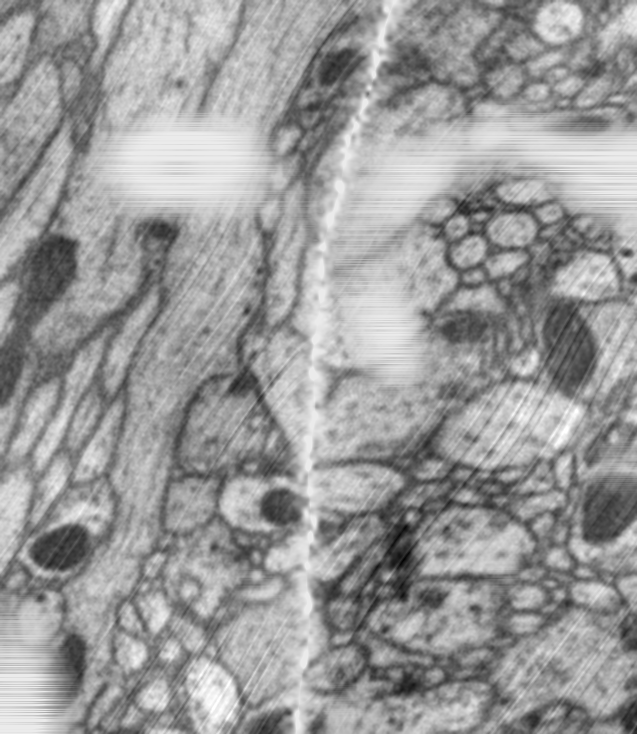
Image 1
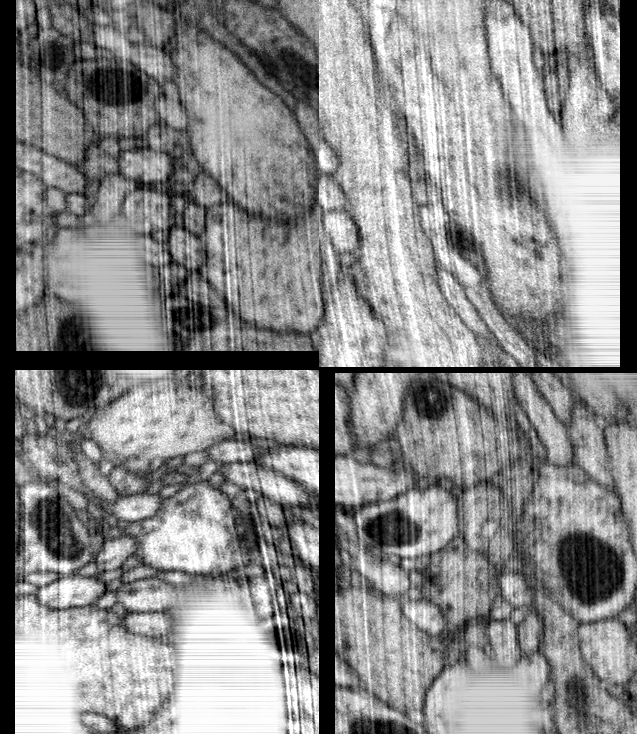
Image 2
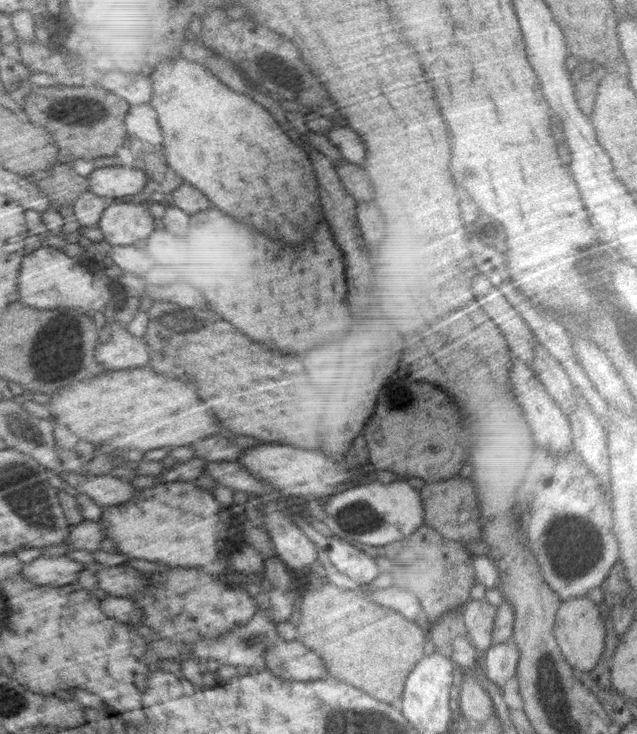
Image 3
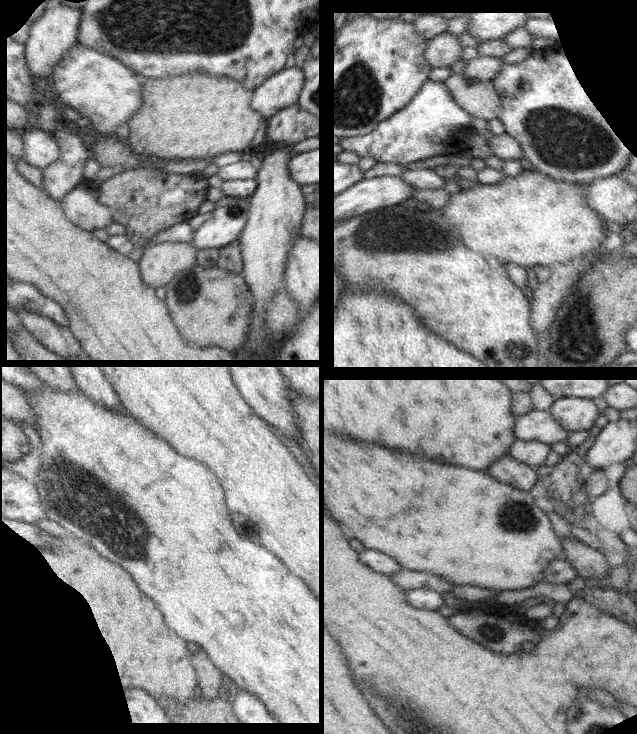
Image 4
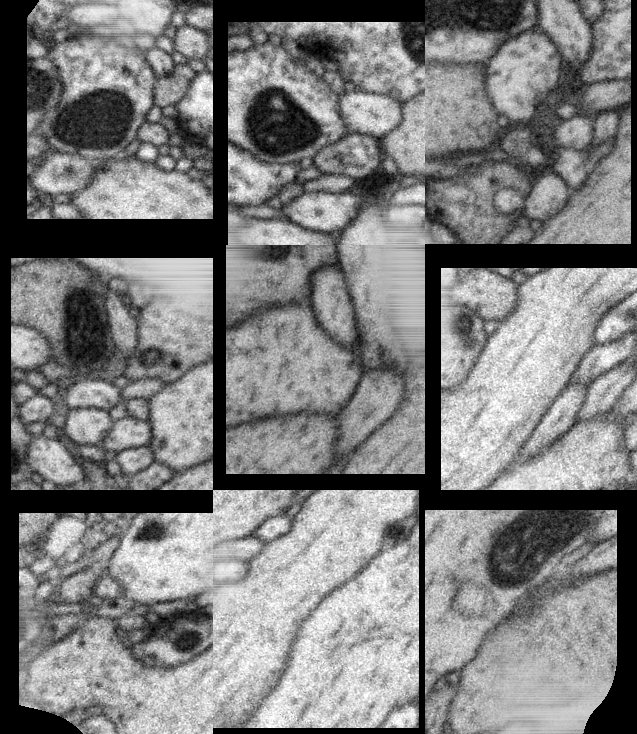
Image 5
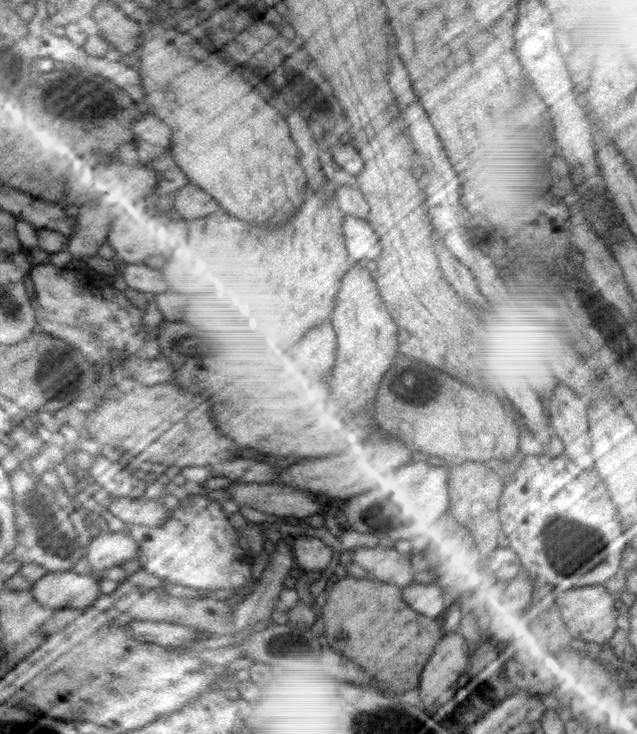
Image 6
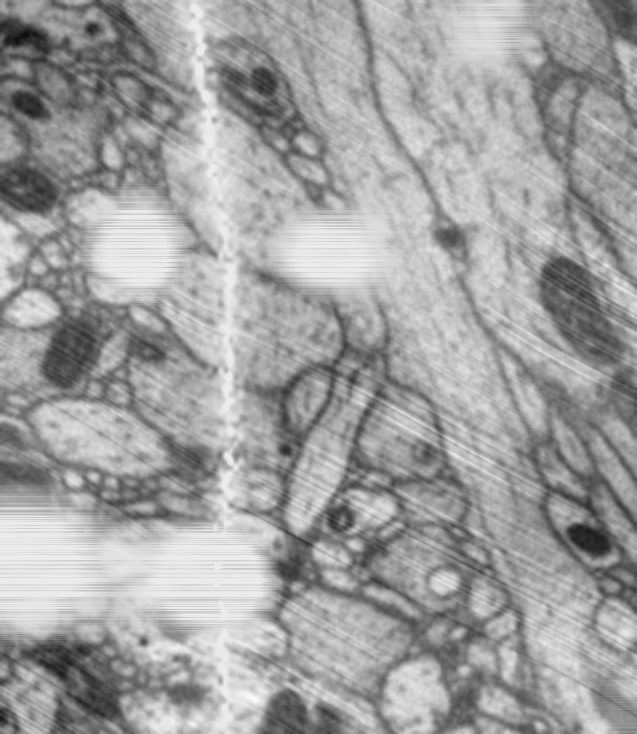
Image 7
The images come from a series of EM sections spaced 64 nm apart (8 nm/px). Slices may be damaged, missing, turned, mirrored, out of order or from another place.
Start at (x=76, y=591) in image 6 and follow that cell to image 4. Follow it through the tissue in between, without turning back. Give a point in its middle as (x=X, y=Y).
(x=491, y=21)

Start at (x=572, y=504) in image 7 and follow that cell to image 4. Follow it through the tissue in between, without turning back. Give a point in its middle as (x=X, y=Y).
(x=28, y=296)

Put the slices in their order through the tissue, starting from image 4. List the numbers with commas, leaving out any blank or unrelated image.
4, 5, 7, 1, 3, 2, 6

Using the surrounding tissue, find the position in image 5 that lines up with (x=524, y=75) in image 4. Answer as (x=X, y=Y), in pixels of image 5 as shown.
(x=122, y=61)

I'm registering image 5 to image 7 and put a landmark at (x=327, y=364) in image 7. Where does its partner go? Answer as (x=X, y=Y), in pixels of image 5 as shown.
(x=345, y=359)

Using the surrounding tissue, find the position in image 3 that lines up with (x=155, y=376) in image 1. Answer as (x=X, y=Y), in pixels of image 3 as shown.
(x=485, y=370)

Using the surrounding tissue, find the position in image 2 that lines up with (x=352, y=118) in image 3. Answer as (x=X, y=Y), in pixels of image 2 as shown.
(x=319, y=130)

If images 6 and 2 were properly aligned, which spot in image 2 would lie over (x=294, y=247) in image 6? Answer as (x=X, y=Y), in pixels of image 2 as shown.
(x=305, y=231)

